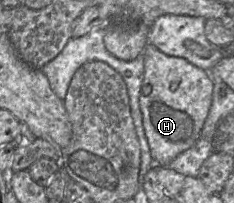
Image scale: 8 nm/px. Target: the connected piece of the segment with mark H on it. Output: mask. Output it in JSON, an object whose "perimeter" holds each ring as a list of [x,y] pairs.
{"perimeter":[[[149,42],[143,53],[144,78],[139,97],[143,127],[154,163],[168,166],[200,137],[212,104],[214,83],[206,70],[182,57],[166,55]]]}

